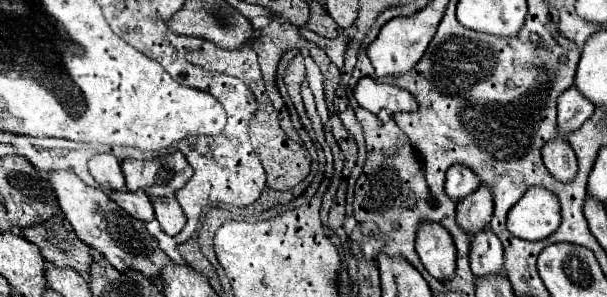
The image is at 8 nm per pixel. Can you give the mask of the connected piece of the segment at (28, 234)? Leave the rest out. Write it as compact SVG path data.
M55 216L39 226L23 228L21 234L39 246L47 262L61 268L73 268L81 276L89 278L89 268L93 264L91 248L77 240L71 224L67 220L63 222L61 216Z

